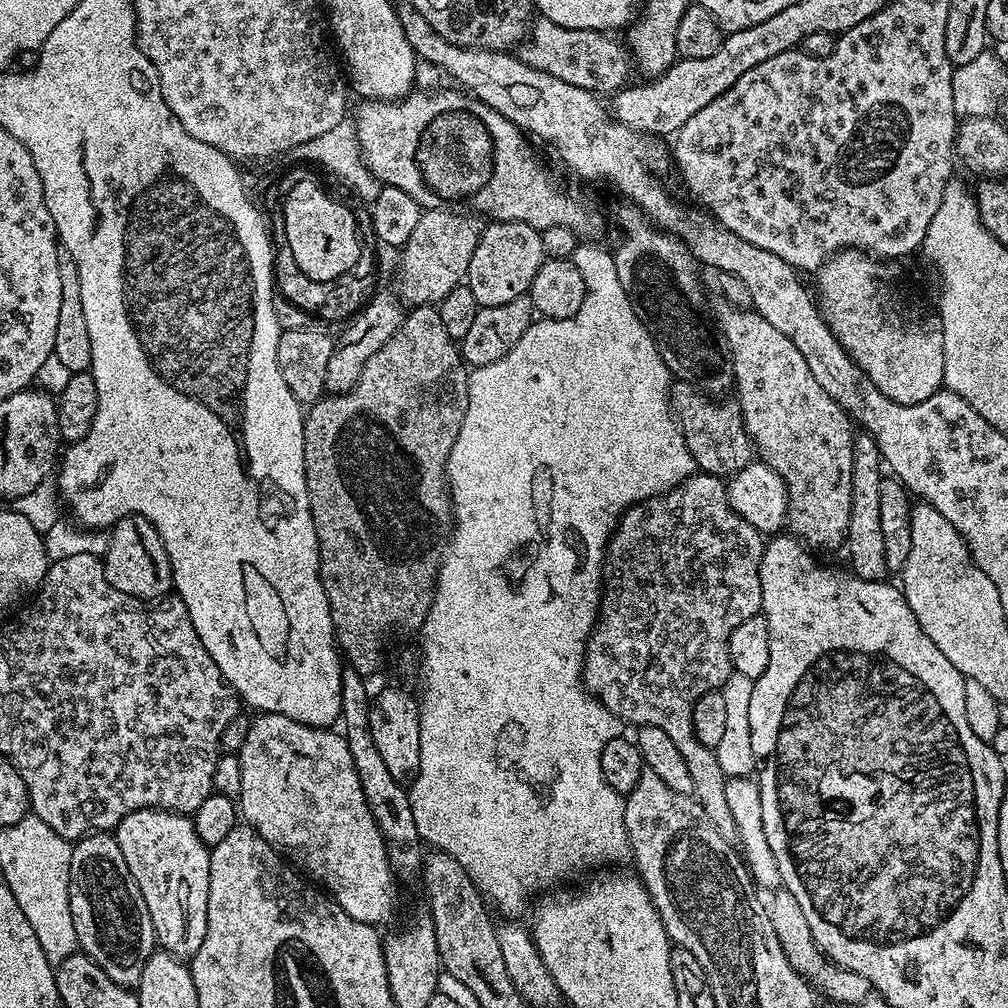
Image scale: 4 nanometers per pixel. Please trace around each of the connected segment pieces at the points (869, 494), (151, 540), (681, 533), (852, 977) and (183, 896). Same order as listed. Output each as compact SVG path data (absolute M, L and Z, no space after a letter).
M867 434L857 435L854 439L854 470L852 471L852 517L848 523L848 560L850 570L863 580L884 580L890 569L886 562L886 550L882 542L880 522L880 499L882 490L882 461L874 438Z
M127 516L116 521L107 537L107 551L103 554L104 577L114 590L130 594L136 600L158 600L173 591L172 567L166 546L154 526L141 516Z
M697 471L686 477L678 487L671 488L664 495L655 496L642 501L640 504L635 504L621 516L619 524L616 525L611 538L608 540L608 550L604 553L604 583L600 594L600 610L596 626L593 628L591 636L588 637L584 657L583 679L592 695L604 703L606 710L610 710L614 715L620 717L625 725L658 726L658 730L663 730L670 737L670 742L674 742L674 746L678 746L682 759L686 761L686 767L690 769L694 799L700 803L702 810L706 810L706 818L710 818L710 822L714 822L714 830L718 830L718 834L722 834L722 838L726 838L726 842L730 845L735 845L740 836L738 825L734 822L733 815L730 814L729 803L726 802L726 786L729 777L724 775L722 767L718 764L715 751L702 746L702 742L698 742L698 738L694 734L692 711L698 698L702 698L702 694L720 690L728 676L733 672L730 650L728 649L730 634L734 634L734 630L738 630L738 626L742 626L742 622L746 622L746 618L761 615L762 578L760 577L760 563L762 562L765 543L766 540L762 533L754 530L754 526L750 526L750 522L746 522L746 518L736 515L736 511L730 506L725 481L721 477L711 476L708 472Z
M781 886L775 889L771 896L772 904L770 900L767 905L768 917L792 969L817 989L822 988L825 994L831 996L832 999L838 1000L842 1004L859 1006L870 995L870 985L866 982L866 978L862 978L857 972L848 972L844 968L839 968L828 959L825 953L820 951L814 934L810 934L810 922L806 922L806 913L794 898L794 894L790 894L788 888Z
M139 808L137 812L126 814L122 822L114 829L114 835L118 842L118 850L122 850L122 858L126 858L126 866L138 882L138 890L142 890L142 902L146 902L146 910L150 914L150 922L156 931L156 943L163 951L175 956L177 960L187 961L202 946L202 938L206 938L206 910L208 909L208 891L210 890L210 849L198 838L191 819L187 815L178 812L166 812L162 808Z

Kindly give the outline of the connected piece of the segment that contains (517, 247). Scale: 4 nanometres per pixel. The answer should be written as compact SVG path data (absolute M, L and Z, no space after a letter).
M497 220L485 227L478 246L474 246L474 258L470 258L466 283L480 308L502 306L514 302L514 298L528 295L534 274L538 274L545 259L537 229L522 222Z

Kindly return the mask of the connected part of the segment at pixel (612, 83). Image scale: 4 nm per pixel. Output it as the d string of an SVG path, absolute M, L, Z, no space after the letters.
M536 18L531 21L526 39L519 45L518 59L526 66L534 66L534 70L542 70L542 74L554 74L554 78L570 82L570 86L597 94L615 94L629 83L628 75L632 68L634 72L634 61L627 47L610 37L603 32L574 30L558 26L558 22Z

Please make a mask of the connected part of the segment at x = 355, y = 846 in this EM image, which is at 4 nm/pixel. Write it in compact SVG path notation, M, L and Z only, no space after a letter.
M266 712L257 715L255 718L257 720L253 719L249 723L246 742L242 742L242 750L238 754L240 765L242 766L242 790L238 797L239 815L243 817L249 828L255 828L257 834L277 852L285 857L293 856L296 859L294 861L295 867L307 873L317 885L323 886L327 895L333 897L336 903L342 906L342 910L346 910L346 914L350 914L350 918L358 918L358 922L366 922L373 926L381 926L380 924L386 923L391 918L392 911L396 908L396 883L398 883L398 877L388 861L388 851L384 845L384 836L374 822L374 814L370 814L366 794L362 794L362 782L358 778L354 758L350 758L348 743L344 741L343 735L336 730L311 728L302 722L294 722L282 714L274 714L273 712Z

